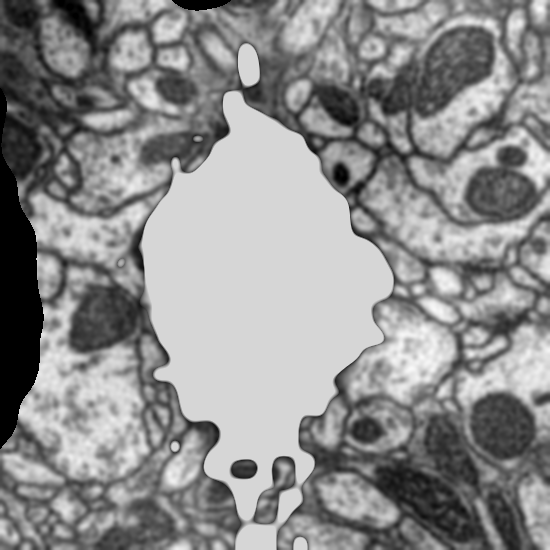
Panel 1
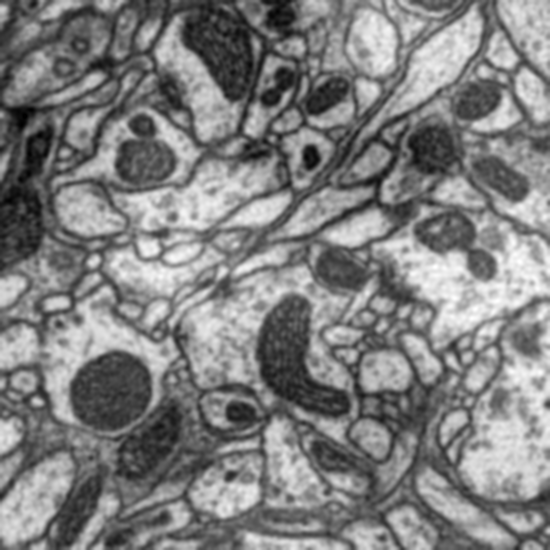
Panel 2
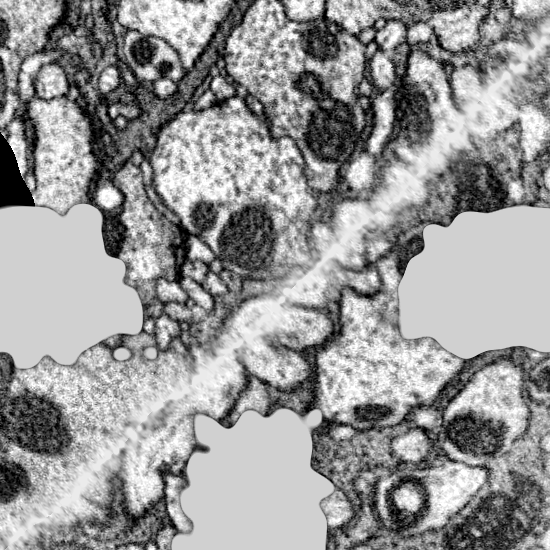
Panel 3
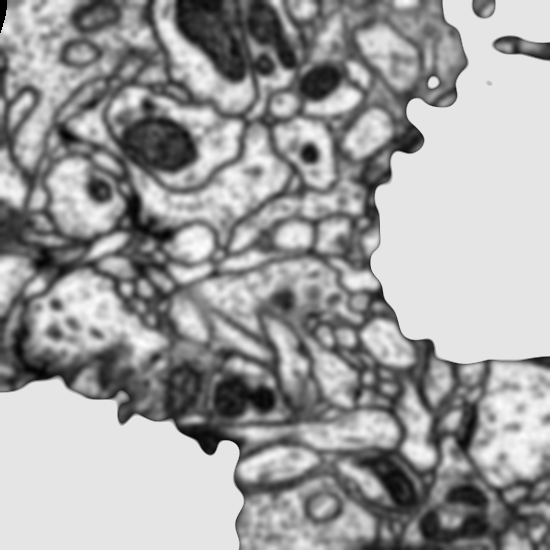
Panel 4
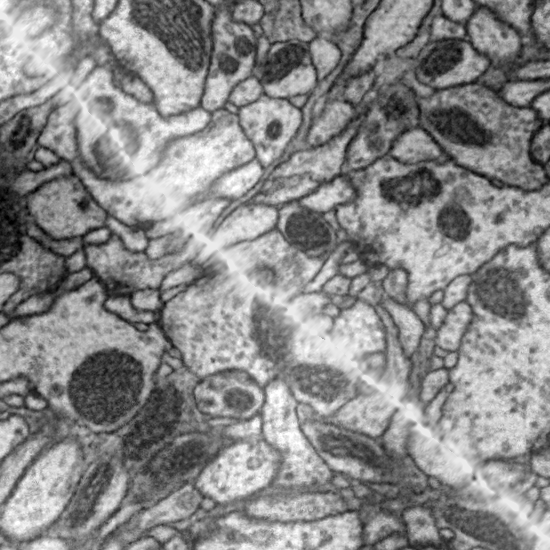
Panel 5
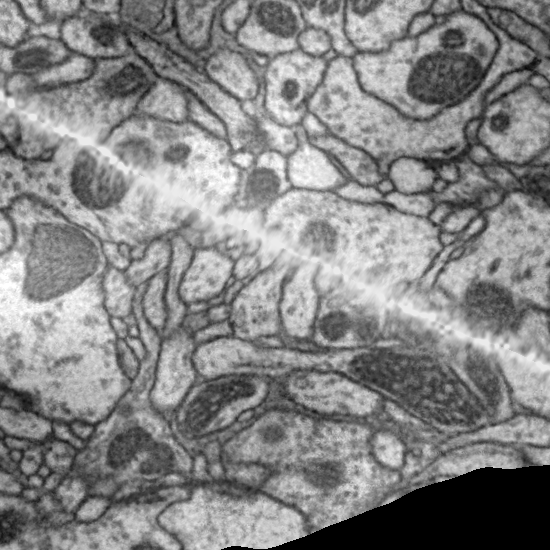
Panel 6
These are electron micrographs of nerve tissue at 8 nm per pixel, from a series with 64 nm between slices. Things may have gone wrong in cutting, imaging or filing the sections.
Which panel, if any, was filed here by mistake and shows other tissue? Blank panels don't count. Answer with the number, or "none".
3

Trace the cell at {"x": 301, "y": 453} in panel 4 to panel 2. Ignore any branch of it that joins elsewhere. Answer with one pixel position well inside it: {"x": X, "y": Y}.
{"x": 231, "y": 487}

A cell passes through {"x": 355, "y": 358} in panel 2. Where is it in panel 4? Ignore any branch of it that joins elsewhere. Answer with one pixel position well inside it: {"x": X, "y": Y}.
{"x": 346, "y": 337}

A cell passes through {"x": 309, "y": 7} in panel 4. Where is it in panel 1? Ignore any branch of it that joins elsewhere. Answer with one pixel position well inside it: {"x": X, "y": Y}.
{"x": 372, "y": 48}

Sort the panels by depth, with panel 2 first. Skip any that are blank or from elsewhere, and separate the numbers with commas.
2, 5, 1, 6, 4

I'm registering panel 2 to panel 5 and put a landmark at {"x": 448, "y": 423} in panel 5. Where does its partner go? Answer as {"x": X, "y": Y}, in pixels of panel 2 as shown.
{"x": 463, "y": 464}

